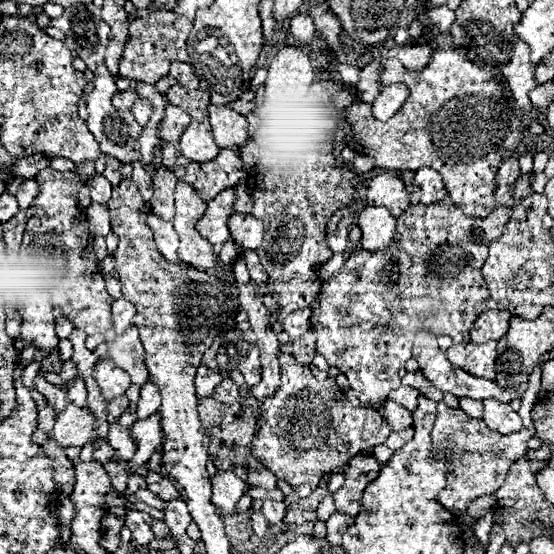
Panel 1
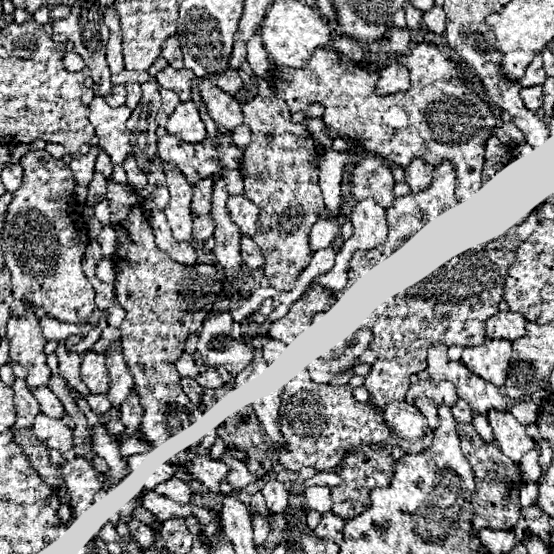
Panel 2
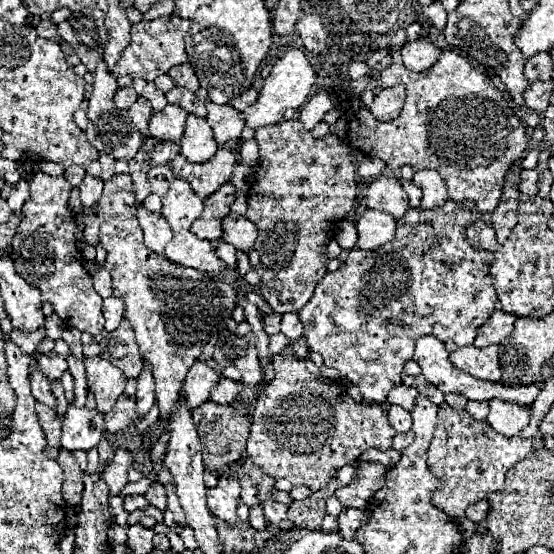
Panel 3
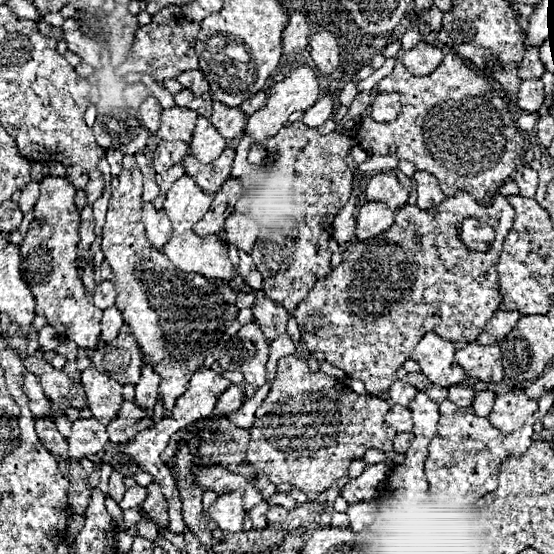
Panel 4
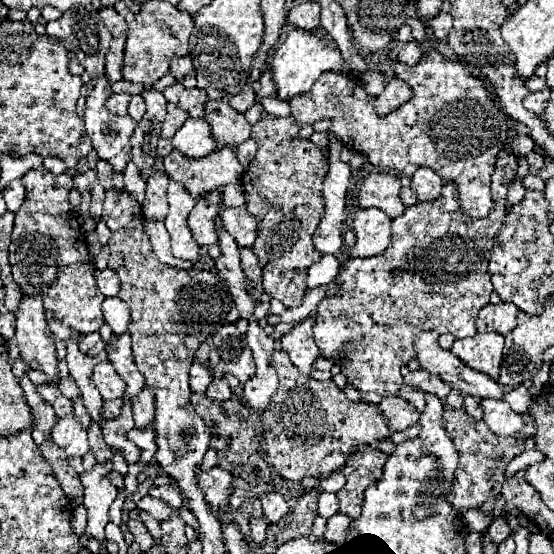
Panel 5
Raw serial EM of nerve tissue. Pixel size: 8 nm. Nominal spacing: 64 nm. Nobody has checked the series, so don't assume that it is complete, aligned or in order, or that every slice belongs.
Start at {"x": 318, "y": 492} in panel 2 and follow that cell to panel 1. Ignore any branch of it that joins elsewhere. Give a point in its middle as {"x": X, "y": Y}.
{"x": 326, "y": 508}

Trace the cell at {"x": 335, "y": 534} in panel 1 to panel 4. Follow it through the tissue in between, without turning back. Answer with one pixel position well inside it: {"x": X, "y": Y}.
{"x": 361, "y": 515}

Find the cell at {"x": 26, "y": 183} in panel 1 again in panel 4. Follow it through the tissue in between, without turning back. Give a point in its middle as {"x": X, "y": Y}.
{"x": 28, "y": 199}

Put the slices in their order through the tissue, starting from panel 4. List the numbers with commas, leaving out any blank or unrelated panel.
4, 3, 1, 5, 2

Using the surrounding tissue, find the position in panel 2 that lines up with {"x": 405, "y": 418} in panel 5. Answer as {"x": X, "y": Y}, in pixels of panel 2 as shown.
{"x": 413, "y": 428}

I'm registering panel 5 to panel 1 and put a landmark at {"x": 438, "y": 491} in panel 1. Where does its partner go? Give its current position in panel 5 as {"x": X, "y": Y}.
{"x": 441, "y": 491}

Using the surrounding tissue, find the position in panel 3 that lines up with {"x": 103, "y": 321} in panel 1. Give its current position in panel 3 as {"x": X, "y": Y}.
{"x": 96, "y": 321}

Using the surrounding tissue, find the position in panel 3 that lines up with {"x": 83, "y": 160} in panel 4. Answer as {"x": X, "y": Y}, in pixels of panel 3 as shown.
{"x": 75, "y": 161}

